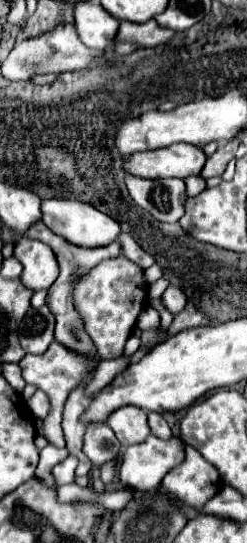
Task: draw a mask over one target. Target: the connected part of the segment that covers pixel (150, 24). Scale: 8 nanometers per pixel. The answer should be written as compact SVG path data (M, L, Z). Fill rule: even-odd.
M149 19L147 23L141 23L141 25L121 21L121 33L117 35L117 41L135 41L141 47L157 47L157 45L169 43L173 35L175 31L159 27L155 19Z

